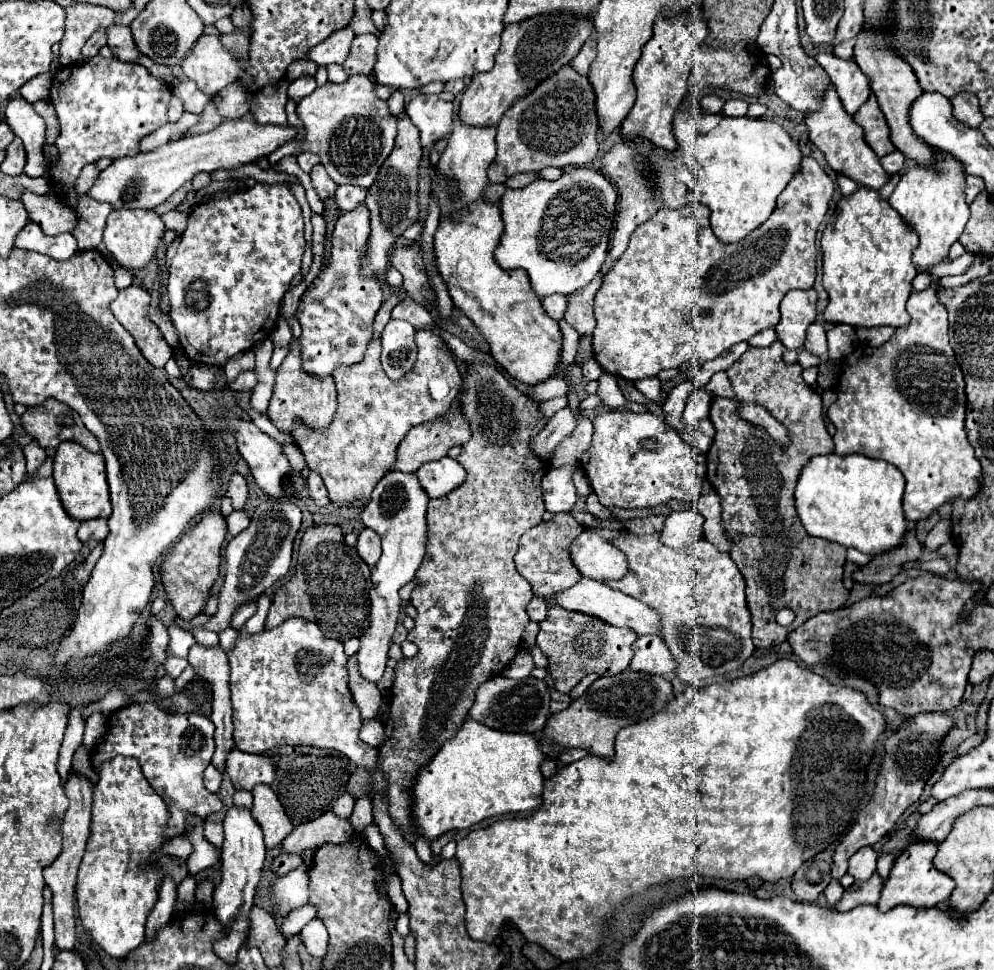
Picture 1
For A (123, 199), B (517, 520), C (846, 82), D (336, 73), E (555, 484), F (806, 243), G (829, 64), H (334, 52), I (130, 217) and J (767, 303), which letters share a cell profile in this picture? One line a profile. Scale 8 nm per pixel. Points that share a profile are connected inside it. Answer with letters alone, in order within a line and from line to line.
A
B
C G
D
E
F J
H
I

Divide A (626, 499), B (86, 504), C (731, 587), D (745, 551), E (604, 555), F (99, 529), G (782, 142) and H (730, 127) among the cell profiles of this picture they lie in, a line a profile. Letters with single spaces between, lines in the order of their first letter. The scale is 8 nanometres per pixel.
A
B
C
D
E
F
G H

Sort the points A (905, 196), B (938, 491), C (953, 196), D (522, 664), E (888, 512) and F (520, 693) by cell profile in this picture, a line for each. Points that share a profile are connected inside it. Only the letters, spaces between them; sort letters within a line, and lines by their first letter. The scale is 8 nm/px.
A C
B
D
E
F

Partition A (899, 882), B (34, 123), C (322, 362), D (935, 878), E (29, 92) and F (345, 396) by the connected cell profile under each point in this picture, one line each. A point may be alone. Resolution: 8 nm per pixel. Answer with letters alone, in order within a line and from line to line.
A D
B
C
E
F

